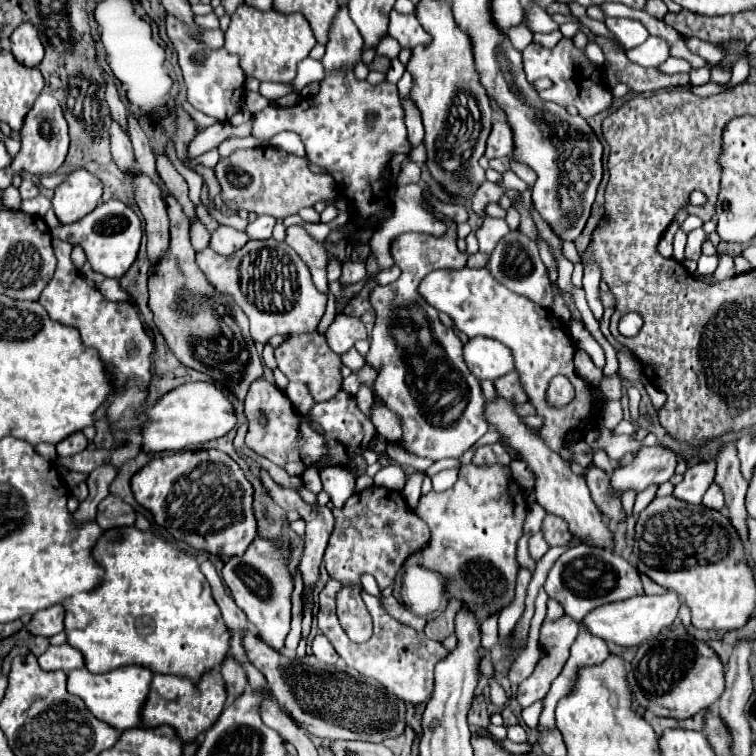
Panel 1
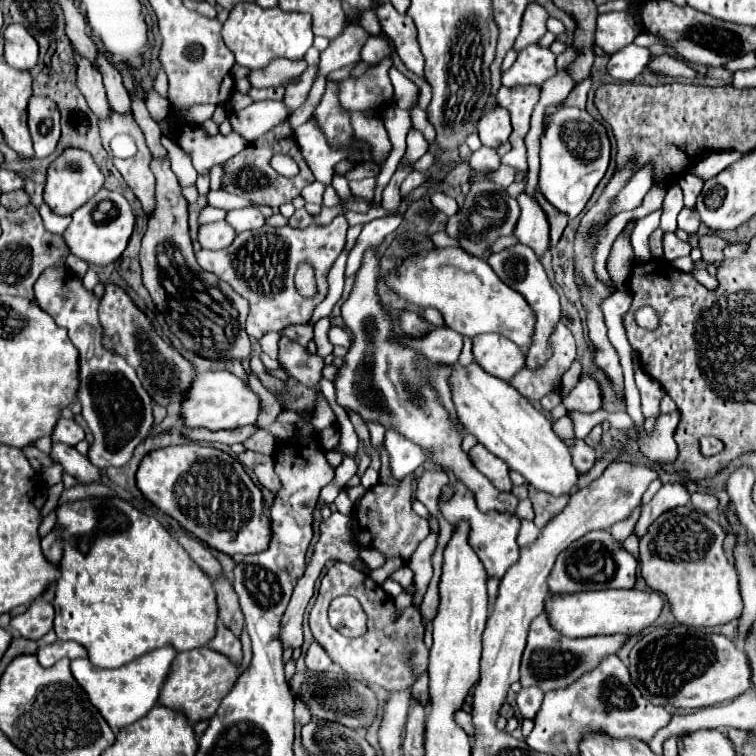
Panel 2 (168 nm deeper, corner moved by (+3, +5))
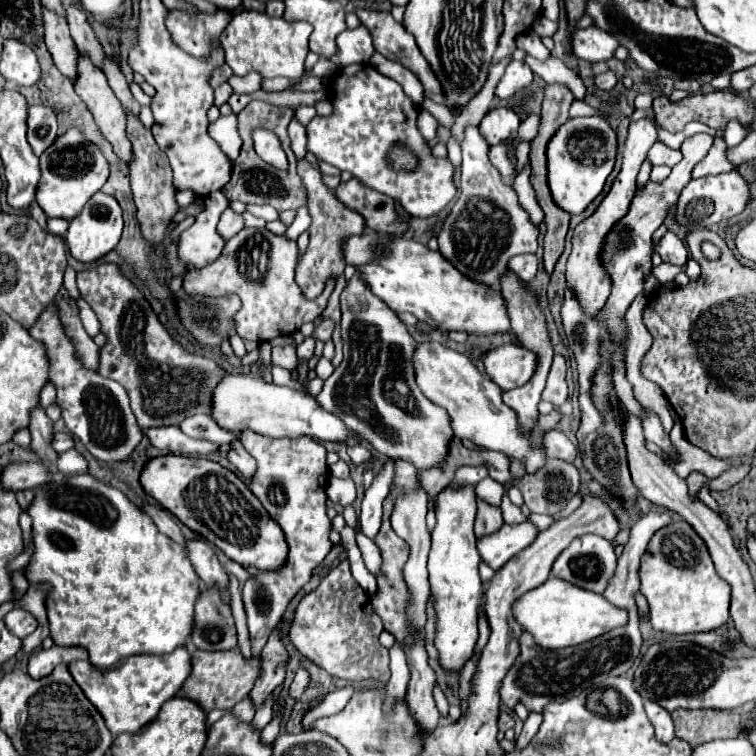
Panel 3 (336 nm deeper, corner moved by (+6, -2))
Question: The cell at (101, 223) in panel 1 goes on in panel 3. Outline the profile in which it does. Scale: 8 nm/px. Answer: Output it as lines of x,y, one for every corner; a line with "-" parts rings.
97,192
83,208
83,212
71,220
69,230
65,234
65,242
69,246
69,252
75,260
83,262
83,264
91,264
99,258
103,258
105,254
109,254
121,240
121,232
123,232
123,216
121,216
121,208
117,204
117,200
109,194

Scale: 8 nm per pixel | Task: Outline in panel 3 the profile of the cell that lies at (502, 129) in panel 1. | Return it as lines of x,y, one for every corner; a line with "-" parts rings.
505,106
491,108
479,124
479,132
481,136
485,136
489,146
497,146
515,138
517,128
519,128
519,116

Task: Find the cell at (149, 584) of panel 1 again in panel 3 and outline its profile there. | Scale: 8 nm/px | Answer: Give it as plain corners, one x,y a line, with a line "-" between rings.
91,474
85,476
73,476
69,480
57,478
49,484
37,486
35,490
35,500
27,508
27,512
33,518
33,540
35,540
35,554
27,566
27,580
29,582
49,582
53,588
47,596
47,616
49,616
49,628
51,628
51,638
59,646
81,646
89,652
89,660
97,668
113,668
119,660
127,656
137,656
137,654
169,654
179,646
185,646
185,640
189,638
189,628
193,628
193,604
197,602
197,596
201,594
201,580
193,566
189,564
189,558
185,556
185,548
169,540
167,536
157,532
157,526
145,512
141,512
121,490
107,486
99,480
95,480

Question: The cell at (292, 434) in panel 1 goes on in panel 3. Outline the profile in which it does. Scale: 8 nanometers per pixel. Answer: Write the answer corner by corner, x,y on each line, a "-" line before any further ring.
179,426
149,428
145,434
155,448
161,448
171,454
209,456
209,452
219,452
217,444
209,444
209,440
193,440
193,438
185,436

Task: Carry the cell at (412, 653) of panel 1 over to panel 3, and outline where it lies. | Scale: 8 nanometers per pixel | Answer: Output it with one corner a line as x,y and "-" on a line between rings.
345,560
301,600
289,630
289,638
303,656
313,660
331,676
349,682
375,680
379,684
385,684
389,680
389,670
387,648
379,644
381,632
383,622
371,610
371,596
355,582
349,570
349,562

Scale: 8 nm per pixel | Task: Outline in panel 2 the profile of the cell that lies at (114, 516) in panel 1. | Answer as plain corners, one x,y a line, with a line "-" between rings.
52,441
52,457
64,467
66,473
76,477
78,481
90,483
90,481
100,481
100,471
94,467
84,455
80,455
74,447

